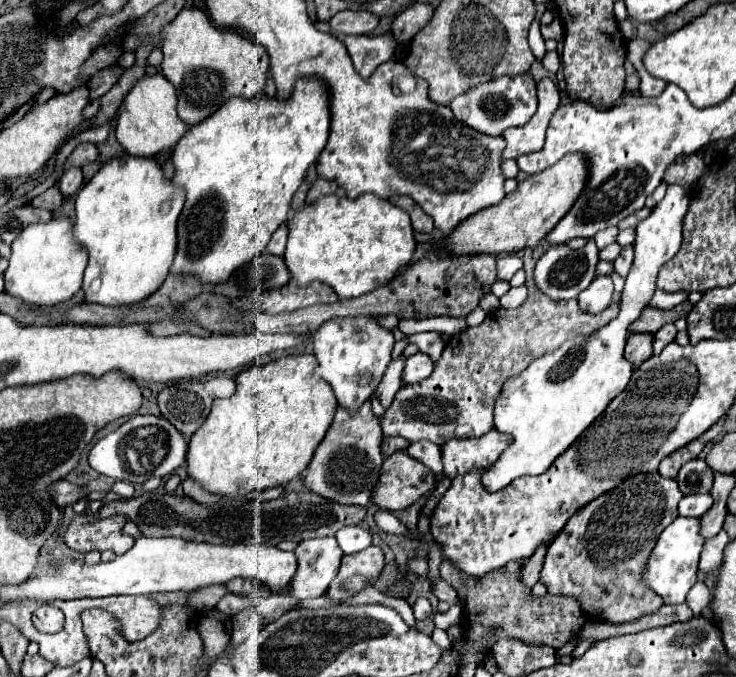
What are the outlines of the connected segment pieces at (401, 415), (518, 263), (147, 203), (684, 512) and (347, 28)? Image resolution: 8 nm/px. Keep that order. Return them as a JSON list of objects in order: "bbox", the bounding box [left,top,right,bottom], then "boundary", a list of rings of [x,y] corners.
[{"bbox":[380,292,620,444],"boundary":[[[534,292],[516,308],[496,308],[476,328],[450,336],[434,372],[418,384],[402,386],[392,406],[380,418],[384,436],[402,436],[410,442],[430,440],[434,444],[448,438],[474,438],[492,430],[494,400],[502,384],[526,370],[532,360],[554,352],[570,336],[588,336],[618,316],[620,300],[600,314],[586,314],[576,300],[550,300],[542,292]]]},{"bbox":[496,256,522,280],"boundary":[[[500,256],[496,260],[496,274],[498,280],[510,280],[516,270],[522,268],[522,260],[518,256]]]},{"bbox":[74,152,186,304],"boundary":[[[124,152],[122,156],[102,164],[102,168],[76,196],[74,238],[90,252],[82,284],[86,302],[136,304],[162,286],[176,254],[176,222],[184,206],[184,196],[186,192],[164,176],[162,166],[154,158],[142,158]]]},{"bbox":[678,494,710,518],"boundary":[[[688,494],[680,500],[678,504],[678,514],[680,516],[694,516],[700,518],[708,508],[710,508],[710,494]]]},{"bbox":[330,10,380,34],"boundary":[[[342,10],[330,20],[330,26],[338,34],[368,34],[378,26],[378,22],[380,22],[380,18],[372,12]]]}]

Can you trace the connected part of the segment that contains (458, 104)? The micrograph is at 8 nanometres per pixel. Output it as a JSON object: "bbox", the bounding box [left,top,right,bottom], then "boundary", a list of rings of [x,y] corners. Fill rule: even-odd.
{"bbox":[450,74,536,136],"boundary":[[[516,74],[516,76],[500,76],[480,86],[466,90],[464,94],[456,96],[450,102],[454,118],[462,124],[490,136],[500,136],[506,128],[524,126],[534,110],[536,110],[536,82],[530,74]]]}

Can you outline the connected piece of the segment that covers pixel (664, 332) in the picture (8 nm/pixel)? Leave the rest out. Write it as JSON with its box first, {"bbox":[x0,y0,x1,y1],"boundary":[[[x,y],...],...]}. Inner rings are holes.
{"bbox":[652,324,678,354],"boundary":[[[666,324],[666,326],[662,326],[662,328],[654,334],[654,344],[652,344],[654,354],[660,354],[660,352],[662,352],[662,348],[664,348],[666,344],[674,342],[676,332],[678,332],[678,330],[676,330],[676,326],[674,326],[674,324]]]}

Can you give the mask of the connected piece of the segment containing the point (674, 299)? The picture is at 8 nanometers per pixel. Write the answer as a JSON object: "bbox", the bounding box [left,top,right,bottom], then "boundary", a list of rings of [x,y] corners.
{"bbox":[648,290,686,310],"boundary":[[[656,290],[656,292],[654,292],[654,298],[648,302],[648,306],[666,310],[666,308],[674,308],[674,306],[678,306],[678,304],[680,304],[680,302],[684,302],[684,300],[686,300],[686,294],[682,294],[682,292],[670,294],[670,292]]]}

